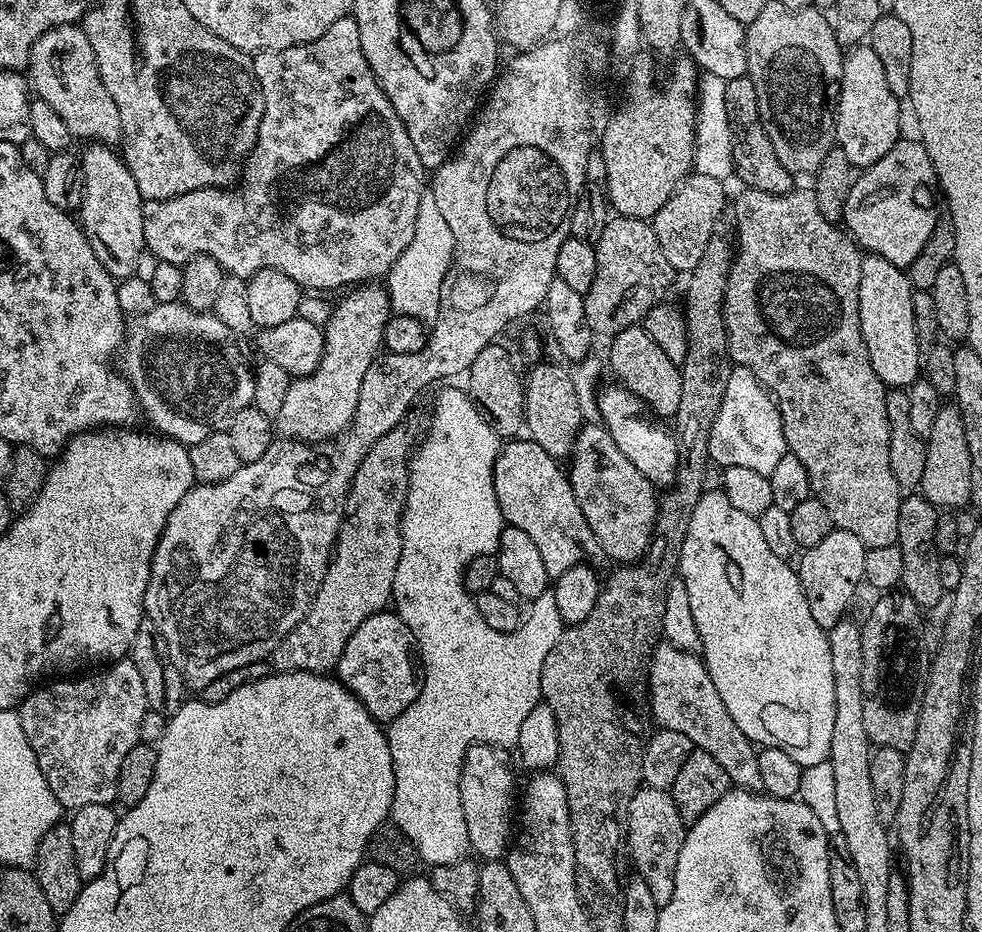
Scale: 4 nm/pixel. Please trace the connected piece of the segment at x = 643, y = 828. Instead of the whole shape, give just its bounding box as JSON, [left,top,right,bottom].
[626,786,686,909]

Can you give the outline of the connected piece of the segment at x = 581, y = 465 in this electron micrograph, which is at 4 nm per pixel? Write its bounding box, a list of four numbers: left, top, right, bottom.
[567,422,656,562]

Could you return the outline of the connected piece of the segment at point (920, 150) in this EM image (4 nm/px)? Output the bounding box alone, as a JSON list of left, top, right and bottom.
[842,138,938,270]

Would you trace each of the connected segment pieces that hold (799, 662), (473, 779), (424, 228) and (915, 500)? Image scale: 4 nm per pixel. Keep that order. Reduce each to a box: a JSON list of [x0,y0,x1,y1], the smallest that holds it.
[[678,491,835,769],[460,744,518,861],[386,194,456,322],[896,494,946,610]]

